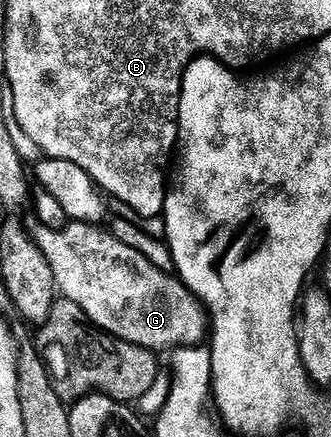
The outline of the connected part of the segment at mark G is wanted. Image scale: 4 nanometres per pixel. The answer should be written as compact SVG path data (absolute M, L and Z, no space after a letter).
M74 221L63 230L50 230L40 224L35 228L33 241L49 262L49 268L53 268L58 293L80 306L88 319L103 329L100 331L106 332L120 342L131 342L134 346L143 346L156 352L184 346L198 346L208 337L209 315L203 303L166 269L154 266L148 258L141 256L141 252L125 244L119 246L122 240L115 237L114 233L102 234L102 229L94 225Z

